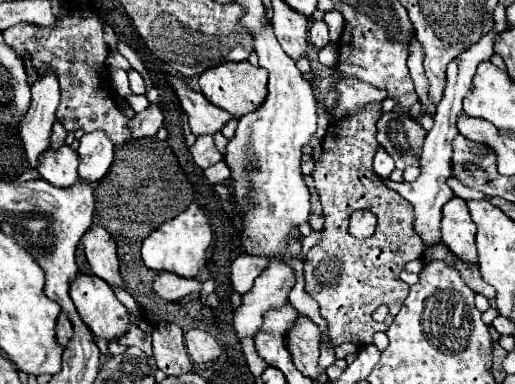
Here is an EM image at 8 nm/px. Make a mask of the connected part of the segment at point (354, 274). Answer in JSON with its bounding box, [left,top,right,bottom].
[304,104,424,346]

